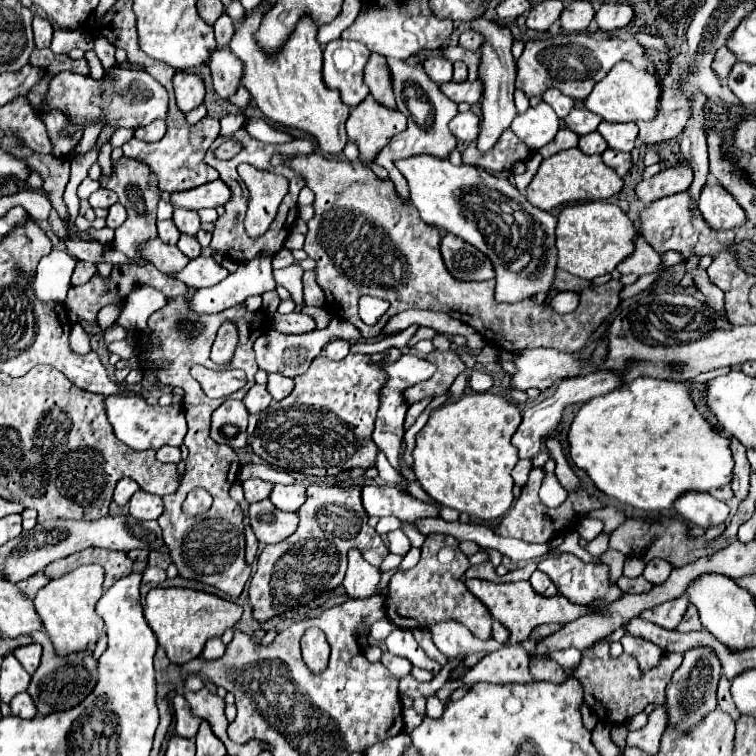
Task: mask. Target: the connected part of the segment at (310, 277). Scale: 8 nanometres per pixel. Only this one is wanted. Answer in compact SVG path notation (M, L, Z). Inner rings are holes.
M305 272L303 274L303 296L307 306L325 306L325 292L317 284L317 272Z

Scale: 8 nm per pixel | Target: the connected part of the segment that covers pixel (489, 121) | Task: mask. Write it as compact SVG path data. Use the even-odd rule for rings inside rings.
M485 14L481 18L475 18L469 22L471 30L479 32L485 42L481 46L481 64L479 64L479 80L483 84L483 100L481 100L481 132L479 132L479 138L477 138L477 150L481 154L489 152L497 140L501 138L501 134L505 130L509 130L517 110L515 110L515 104L513 104L513 92L516 90L516 65L513 60L513 54L511 54L511 44L513 44L513 36L511 32L505 28L505 32L499 34L499 24L497 20L491 20L487 18Z

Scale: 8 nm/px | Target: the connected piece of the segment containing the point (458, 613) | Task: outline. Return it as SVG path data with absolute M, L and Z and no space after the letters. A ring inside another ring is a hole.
M427 534L423 548L421 548L421 560L417 566L409 568L409 570L399 570L397 574L393 574L391 582L389 582L389 596L385 602L385 612L387 618L399 626L399 628L431 628L437 622L447 622L447 620L455 620L461 622L463 626L467 626L473 636L481 638L481 640L489 640L491 638L491 614L485 610L483 602L477 602L477 598L473 598L473 594L469 594L467 586L463 584L463 574L469 568L469 560L467 556L457 548L459 540L447 534ZM445 546L455 548L455 558L449 564L441 564L437 560L437 552ZM397 618L413 618L417 622L397 622Z

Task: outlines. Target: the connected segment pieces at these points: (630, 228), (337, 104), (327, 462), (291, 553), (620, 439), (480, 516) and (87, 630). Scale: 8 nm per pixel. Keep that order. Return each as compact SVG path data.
M585 202L565 206L557 222L557 268L583 280L593 280L595 276L611 274L621 262L621 258L629 258L629 254L633 254L633 236L639 236L635 224L619 206L611 202Z
M259 4L255 10L251 10L243 20L243 24L237 26L235 36L229 44L233 54L245 64L245 74L241 84L249 90L253 102L265 114L267 120L285 128L307 132L317 142L323 154L331 154L331 156L341 154L347 144L345 122L351 114L351 106L345 106L341 102L341 94L337 94L335 90L329 90L325 82L321 82L323 52L317 42L317 26L309 18L303 18L297 24L295 32L289 36L287 44L281 48L281 52L267 58L257 46L253 36L259 28L263 14L269 8L271 4L265 4L265 6Z
M387 348L385 358L379 362L371 362L369 354L347 354L341 362L333 362L327 356L317 356L311 362L309 370L295 378L293 392L281 402L273 400L269 404L269 410L263 410L259 414L259 422L251 438L253 452L271 466L313 476L337 476L339 472L349 468L375 466L379 448L371 440L371 432L381 404L381 386L385 386L385 382L389 380L385 366L389 366L389 362L395 362L397 358L401 358L399 348Z
M311 484L307 488L307 500L297 514L297 530L279 544L267 544L257 558L257 572L249 584L249 600L257 622L267 622L299 604L309 604L317 596L339 588L345 578L347 552L351 548L357 548L367 562L377 568L389 554L381 536L367 524L359 486L339 488Z
M719 368L681 382L637 378L605 396L585 402L567 434L573 462L587 470L589 478L609 498L623 504L645 512L663 512L673 508L677 500L675 510L687 522L699 528L725 524L729 506L701 492L731 484L735 462L729 450L729 438L699 414L689 396L689 387L731 370Z
M483 392L467 394L459 400L451 400L435 410L427 424L419 430L413 448L413 472L423 486L423 490L443 506L457 512L465 512L477 520L495 520L507 514L513 504L513 478L511 470L519 462L517 448L511 444L511 436L521 424L521 412L515 404L507 402L503 396Z
M97 564L79 566L73 572L65 574L63 578L51 580L37 592L33 604L57 654L87 650L95 646L95 642L101 638L103 620L95 614L95 604L99 602L101 594L103 594L103 568L99 568Z

